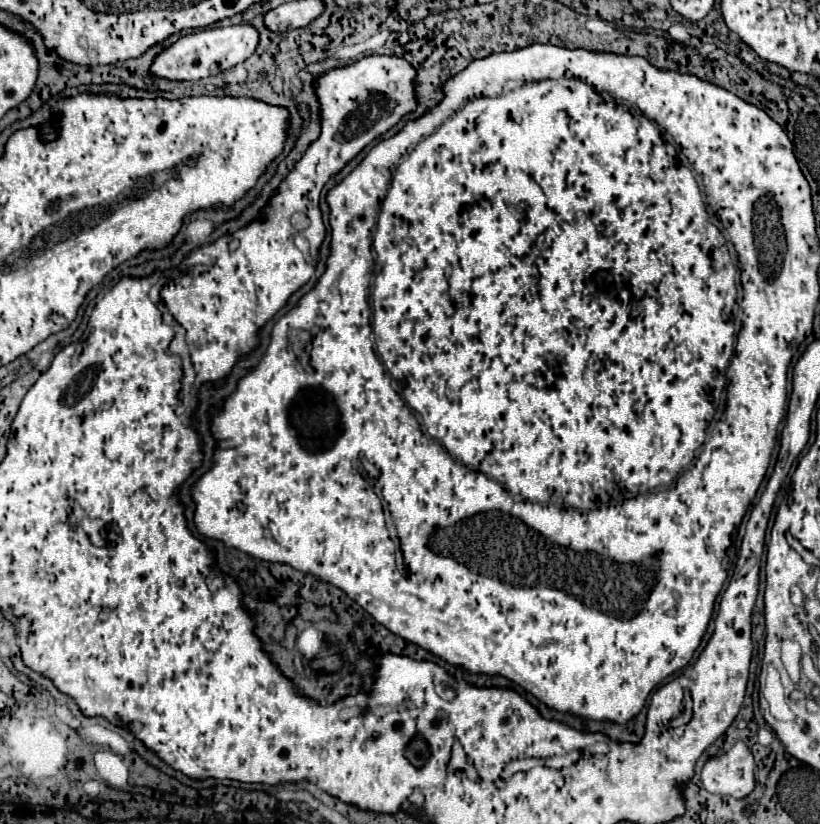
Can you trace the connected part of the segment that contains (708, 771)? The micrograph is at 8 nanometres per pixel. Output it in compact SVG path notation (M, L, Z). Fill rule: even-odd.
M736 742L726 754L706 760L702 784L712 794L742 799L754 790L754 768L754 758L748 746Z

